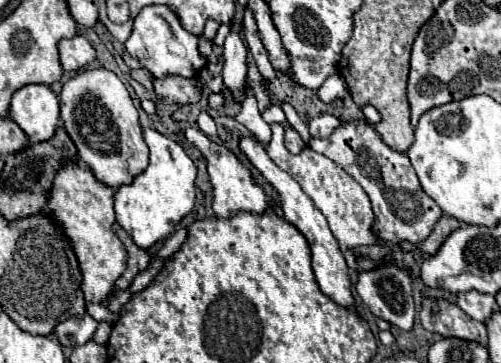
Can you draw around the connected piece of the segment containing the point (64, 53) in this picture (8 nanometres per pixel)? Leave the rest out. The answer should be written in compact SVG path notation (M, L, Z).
M76 35L74 39L62 39L58 49L60 49L62 67L68 73L80 71L80 69L84 69L88 63L92 63L96 59L94 47L82 35Z

